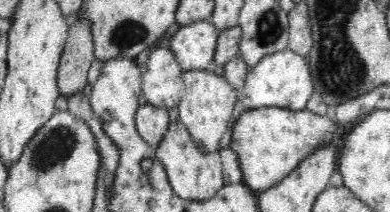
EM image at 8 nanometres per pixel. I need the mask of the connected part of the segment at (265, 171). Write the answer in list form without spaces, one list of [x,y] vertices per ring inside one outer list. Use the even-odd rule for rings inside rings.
[[[260,107],[242,112],[233,127],[230,147],[239,158],[244,185],[254,192],[276,186],[313,151],[342,139],[342,127],[329,117],[315,114],[307,108],[301,111],[280,107]]]

